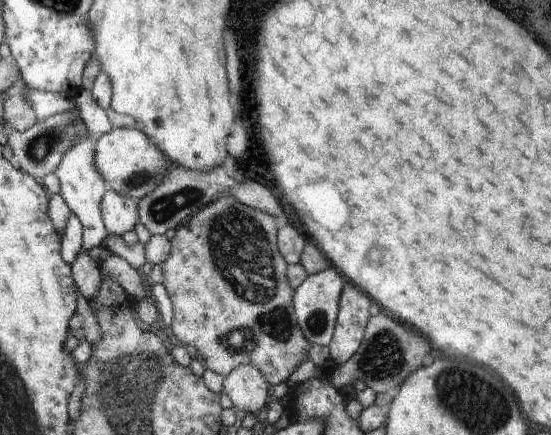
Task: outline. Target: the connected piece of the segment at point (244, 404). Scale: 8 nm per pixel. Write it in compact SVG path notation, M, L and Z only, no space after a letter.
M253 365L234 368L224 378L223 390L219 394L227 394L233 406L252 415L263 413L272 398L268 382Z

